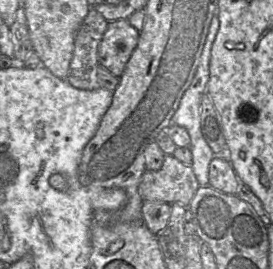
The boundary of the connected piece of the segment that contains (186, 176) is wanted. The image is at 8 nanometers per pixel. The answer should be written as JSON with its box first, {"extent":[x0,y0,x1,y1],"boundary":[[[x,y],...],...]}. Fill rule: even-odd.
{"extent":[138,155,199,207],"boundary":[[[165,155],[159,170],[146,170],[143,173],[138,193],[143,201],[188,207],[199,187],[191,166],[183,164],[172,155]]]}

